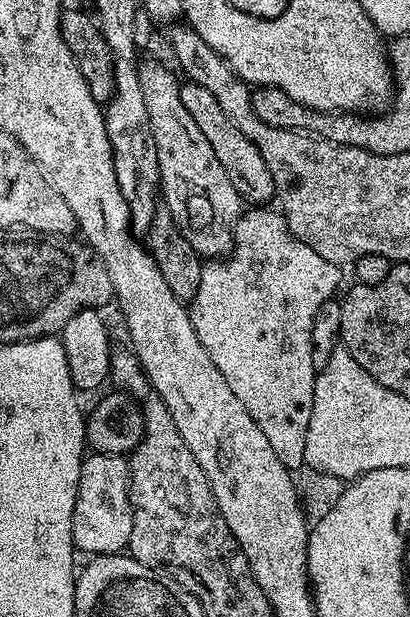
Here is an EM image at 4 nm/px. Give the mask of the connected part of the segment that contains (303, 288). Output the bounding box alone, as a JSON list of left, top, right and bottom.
[189,208,343,471]

